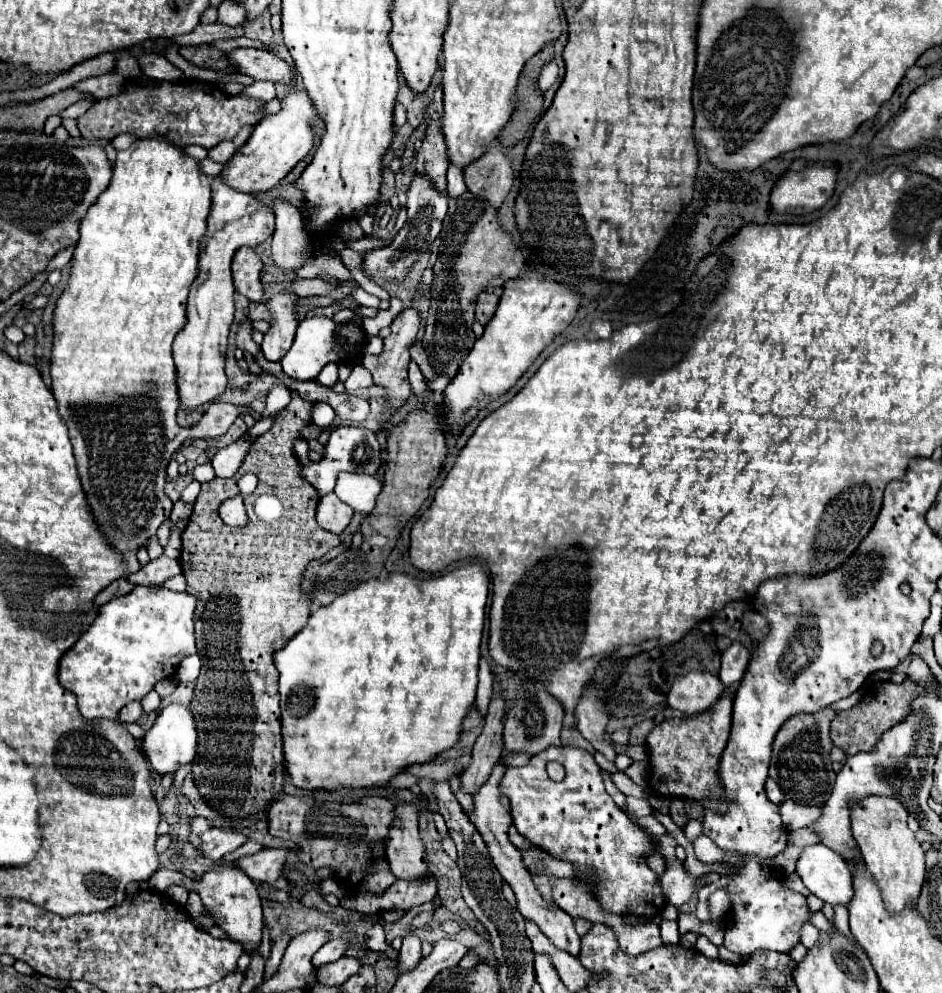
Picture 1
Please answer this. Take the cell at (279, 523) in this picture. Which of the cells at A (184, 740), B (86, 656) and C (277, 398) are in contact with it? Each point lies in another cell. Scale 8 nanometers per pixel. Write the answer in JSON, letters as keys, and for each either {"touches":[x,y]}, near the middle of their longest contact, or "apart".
{"A":{"touches":[196,732]},"B":{"touches":[193,618]},"C":{"touches":[288,404]}}

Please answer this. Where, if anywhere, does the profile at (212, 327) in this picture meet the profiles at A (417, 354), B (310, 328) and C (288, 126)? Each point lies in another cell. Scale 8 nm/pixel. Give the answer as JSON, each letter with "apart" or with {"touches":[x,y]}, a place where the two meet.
{"A":"apart","B":"apart","C":{"touches":[235,189]}}

